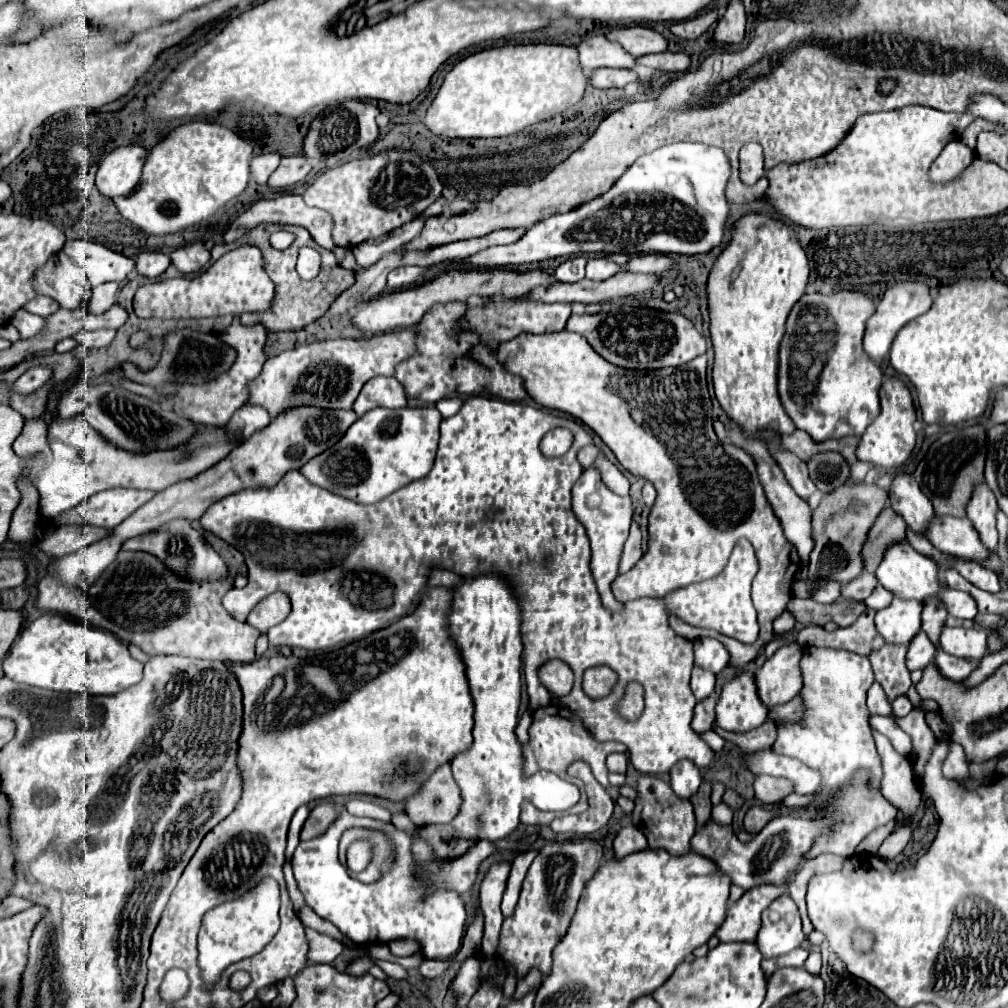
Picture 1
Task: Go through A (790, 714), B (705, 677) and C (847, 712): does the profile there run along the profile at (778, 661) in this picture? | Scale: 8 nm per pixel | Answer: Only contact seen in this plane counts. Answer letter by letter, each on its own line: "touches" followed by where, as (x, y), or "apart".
A: touches (783, 703)
B: apart
C: touches (800, 671)

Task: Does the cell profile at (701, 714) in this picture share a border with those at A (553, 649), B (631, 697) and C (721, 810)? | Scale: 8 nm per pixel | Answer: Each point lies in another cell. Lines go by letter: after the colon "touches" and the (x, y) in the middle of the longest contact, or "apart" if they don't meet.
A: touches (691, 719)
B: apart
C: apart

